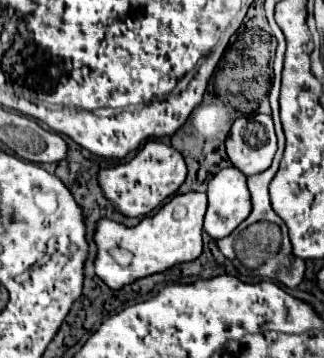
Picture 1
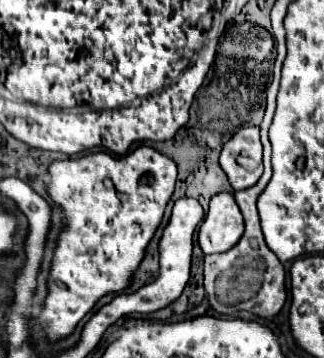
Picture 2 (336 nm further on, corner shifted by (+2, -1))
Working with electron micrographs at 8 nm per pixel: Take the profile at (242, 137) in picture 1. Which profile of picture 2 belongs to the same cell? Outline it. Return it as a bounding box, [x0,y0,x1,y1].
[220,127,262,191]

